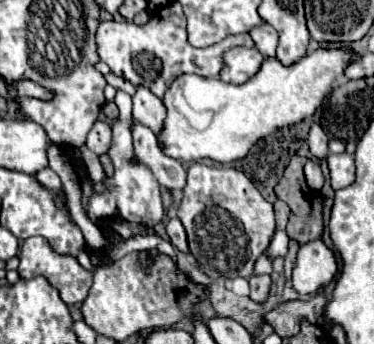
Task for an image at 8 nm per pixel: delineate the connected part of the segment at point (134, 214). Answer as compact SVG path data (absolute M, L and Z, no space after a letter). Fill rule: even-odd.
M118 91L114 101L116 101L118 109L124 109L112 125L114 139L112 139L112 147L110 147L110 157L112 157L112 163L114 163L114 177L112 179L106 177L106 185L108 185L106 191L102 195L94 193L94 197L90 199L88 217L94 223L102 223L102 221L106 221L108 217L114 215L114 209L118 209L120 217L126 219L126 221L142 223L146 227L156 227L164 217L162 201L160 201L160 185L158 185L158 181L154 181L154 175L150 173L150 169L146 169L146 165L142 165L142 163L130 165L128 163L128 159L134 155L132 133L130 133L130 127L132 127L132 97L126 91Z

